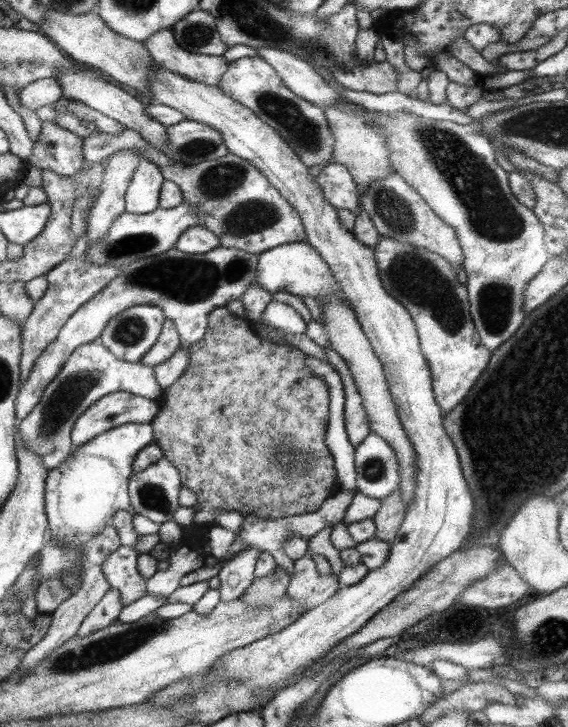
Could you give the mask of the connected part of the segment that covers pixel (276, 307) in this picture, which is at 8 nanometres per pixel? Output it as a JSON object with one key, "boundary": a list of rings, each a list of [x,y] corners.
{"boundary":[[[269,301],[261,312],[260,319],[265,324],[269,324],[272,328],[289,336],[305,333],[306,324],[301,316],[289,305],[278,301]]]}

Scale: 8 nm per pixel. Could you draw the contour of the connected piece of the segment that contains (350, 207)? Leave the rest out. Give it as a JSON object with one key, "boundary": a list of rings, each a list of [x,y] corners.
{"boundary":[[[325,164],[314,178],[328,204],[333,208],[351,212],[354,217],[360,214],[357,188],[351,174],[341,164]]]}

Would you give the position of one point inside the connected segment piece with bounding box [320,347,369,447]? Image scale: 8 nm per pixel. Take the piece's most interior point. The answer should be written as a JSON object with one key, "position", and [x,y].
{"position":[356,424]}

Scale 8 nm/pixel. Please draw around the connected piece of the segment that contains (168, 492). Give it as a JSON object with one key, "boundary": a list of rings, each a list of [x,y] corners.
{"boundary":[[[161,456],[155,464],[132,474],[128,483],[131,508],[141,516],[161,524],[171,520],[177,504],[180,484],[178,470]]]}

